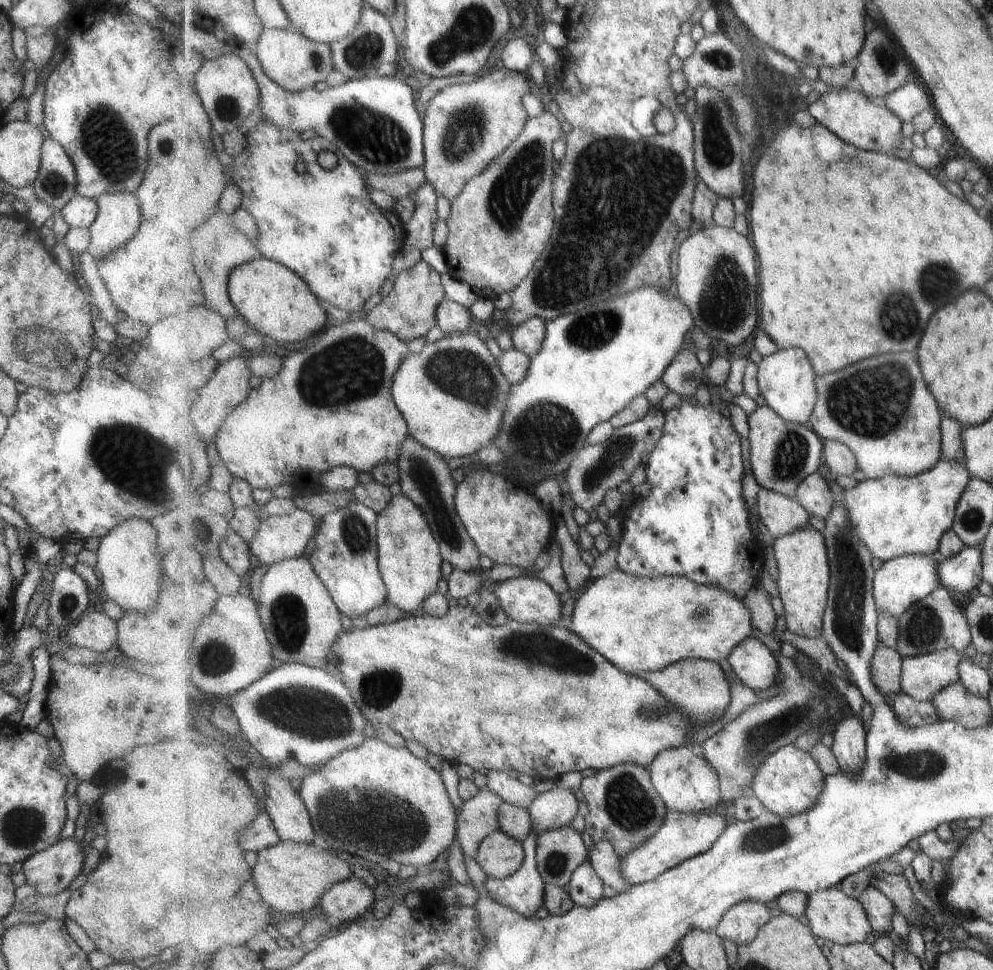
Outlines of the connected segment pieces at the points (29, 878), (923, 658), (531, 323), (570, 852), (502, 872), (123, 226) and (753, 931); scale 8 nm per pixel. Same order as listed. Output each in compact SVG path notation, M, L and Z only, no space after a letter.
M68 837L25 859L20 870L26 878L26 885L42 895L67 889L81 872L84 845L82 840L77 842Z
M950 648L903 658L902 692L919 702L933 700L940 690L960 680L961 664L972 654Z
M533 317L522 325L515 325L511 331L514 347L528 357L535 356L544 345L546 337L546 321Z
M559 827L537 836L538 869L547 885L570 884L574 872L591 857L583 839L572 827Z
M499 829L490 834L480 846L476 861L486 873L498 879L515 874L525 860L523 844Z
M134 192L100 194L95 198L98 211L88 226L90 241L86 248L95 260L122 247L139 228L140 208Z
M747 901L732 906L716 928L722 939L734 940L738 946L752 943L771 919L770 905Z

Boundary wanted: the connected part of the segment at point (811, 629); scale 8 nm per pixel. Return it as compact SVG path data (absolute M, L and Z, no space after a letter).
M809 525L775 538L773 550L778 564L779 597L784 605L783 616L786 618L788 629L799 636L823 638L832 577L826 538Z

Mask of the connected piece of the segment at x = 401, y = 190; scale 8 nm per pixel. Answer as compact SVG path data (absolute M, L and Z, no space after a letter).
M424 167L403 171L396 175L370 173L361 170L370 189L383 190L395 200L399 198L413 198L416 192L428 182Z

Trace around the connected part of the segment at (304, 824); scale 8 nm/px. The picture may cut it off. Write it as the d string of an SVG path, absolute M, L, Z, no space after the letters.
M270 769L263 799L277 832L283 841L311 843L316 832L305 801L287 778Z

